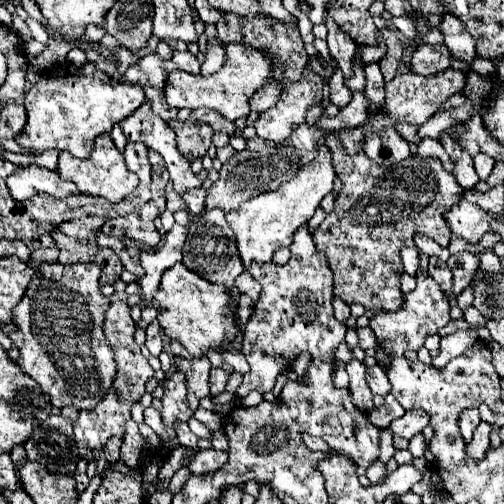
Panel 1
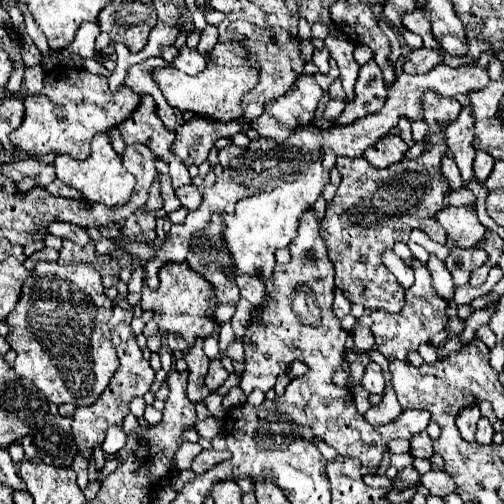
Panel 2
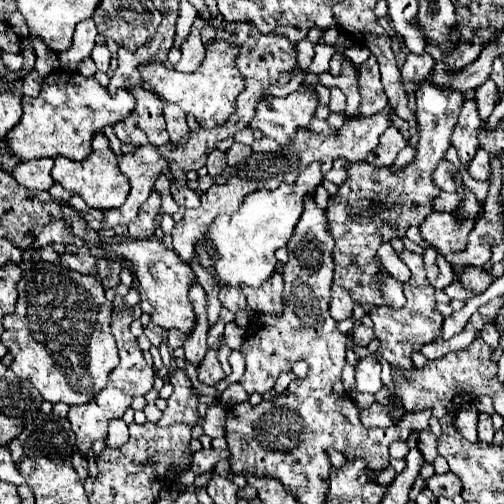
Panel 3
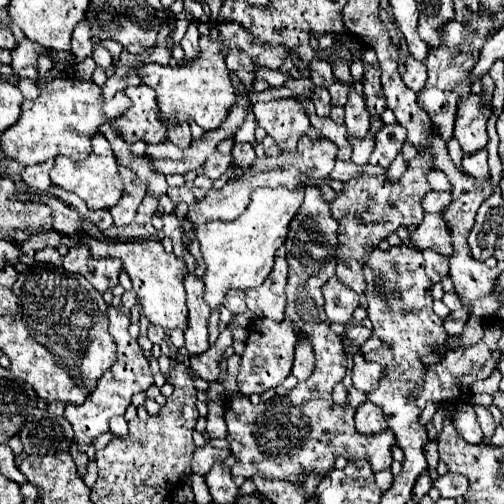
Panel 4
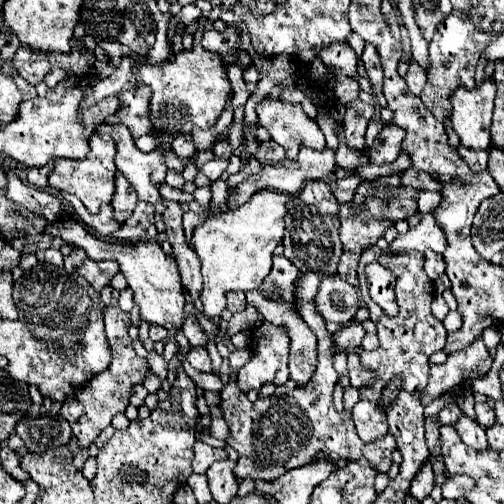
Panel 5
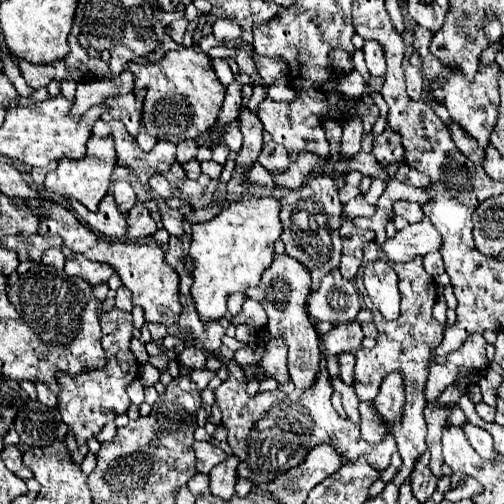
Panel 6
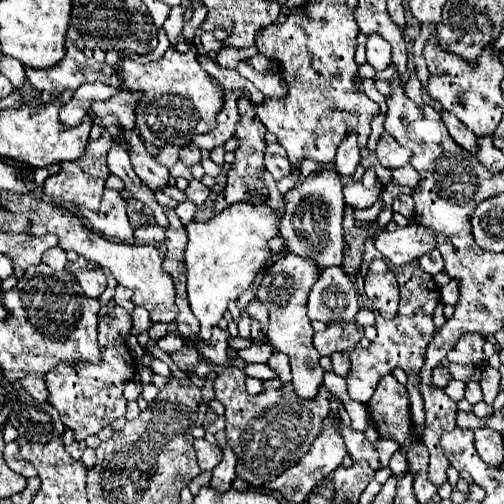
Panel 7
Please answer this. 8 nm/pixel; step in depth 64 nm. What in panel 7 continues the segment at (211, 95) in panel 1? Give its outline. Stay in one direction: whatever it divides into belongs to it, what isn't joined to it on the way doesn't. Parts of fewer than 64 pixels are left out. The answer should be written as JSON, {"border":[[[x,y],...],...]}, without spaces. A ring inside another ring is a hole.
{"border":[[[168,48],[168,52],[156,62],[138,64],[126,58],[120,64],[118,76],[124,86],[128,90],[142,90],[136,108],[136,130],[156,148],[162,148],[166,142],[184,146],[196,134],[206,134],[216,126],[216,114],[224,104],[224,96],[196,58],[196,48],[190,48],[186,54]]]}

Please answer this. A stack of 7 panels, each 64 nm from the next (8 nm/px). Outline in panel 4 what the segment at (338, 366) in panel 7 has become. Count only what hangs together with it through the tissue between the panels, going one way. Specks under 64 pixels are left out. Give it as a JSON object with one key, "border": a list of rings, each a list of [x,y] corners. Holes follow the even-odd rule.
{"border":[[[354,354],[354,388],[362,390],[362,392],[372,392],[378,388],[380,382],[380,374],[382,374],[382,366],[364,360],[362,354]]]}

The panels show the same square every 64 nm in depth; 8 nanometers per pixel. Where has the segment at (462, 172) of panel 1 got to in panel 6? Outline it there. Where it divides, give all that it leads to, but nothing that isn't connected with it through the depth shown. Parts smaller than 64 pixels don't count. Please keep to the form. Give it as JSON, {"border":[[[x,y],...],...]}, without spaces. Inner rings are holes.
{"border":[[[414,26],[414,48],[418,50],[420,58],[422,58],[422,68],[424,68],[424,76],[426,78],[436,78],[436,76],[444,76],[446,82],[442,86],[438,84],[432,84],[432,92],[436,98],[440,98],[444,102],[444,106],[448,108],[450,112],[450,118],[462,126],[466,130],[468,136],[472,136],[480,148],[486,148],[490,144],[490,132],[492,132],[492,126],[498,118],[498,104],[500,104],[500,94],[498,94],[498,76],[500,76],[500,66],[498,64],[490,64],[490,66],[484,66],[480,68],[480,76],[478,76],[478,82],[468,82],[466,76],[456,70],[456,68],[446,68],[444,64],[440,64],[440,60],[436,56],[432,56],[430,52],[430,40],[432,40],[432,34],[428,34],[424,30],[424,34],[418,30],[422,30],[420,26]]]}

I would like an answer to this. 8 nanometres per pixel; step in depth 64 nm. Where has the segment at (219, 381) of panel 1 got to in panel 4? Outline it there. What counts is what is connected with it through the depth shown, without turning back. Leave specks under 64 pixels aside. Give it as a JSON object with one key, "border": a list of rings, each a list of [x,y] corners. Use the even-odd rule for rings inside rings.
{"border":[[[226,328],[226,334],[220,334],[218,340],[216,340],[216,344],[214,344],[210,350],[206,350],[206,352],[200,354],[200,356],[190,358],[192,370],[194,370],[202,380],[206,380],[206,382],[216,382],[218,376],[220,376],[222,354],[224,354],[224,350],[230,346],[230,342],[232,342],[232,334],[230,334],[230,330]]]}

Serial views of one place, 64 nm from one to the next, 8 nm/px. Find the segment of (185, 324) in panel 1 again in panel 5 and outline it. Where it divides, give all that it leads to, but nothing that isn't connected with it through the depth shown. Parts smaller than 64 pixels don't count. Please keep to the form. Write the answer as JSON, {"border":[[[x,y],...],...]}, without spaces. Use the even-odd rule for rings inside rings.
{"border":[[[64,218],[62,222],[46,226],[46,232],[50,236],[62,236],[68,246],[84,248],[92,260],[116,260],[120,264],[120,272],[126,276],[128,286],[134,292],[134,302],[140,306],[140,316],[150,324],[164,326],[168,330],[180,330],[184,322],[184,288],[180,284],[180,270],[174,258],[164,254],[156,240],[136,244],[102,242],[72,218]]]}

